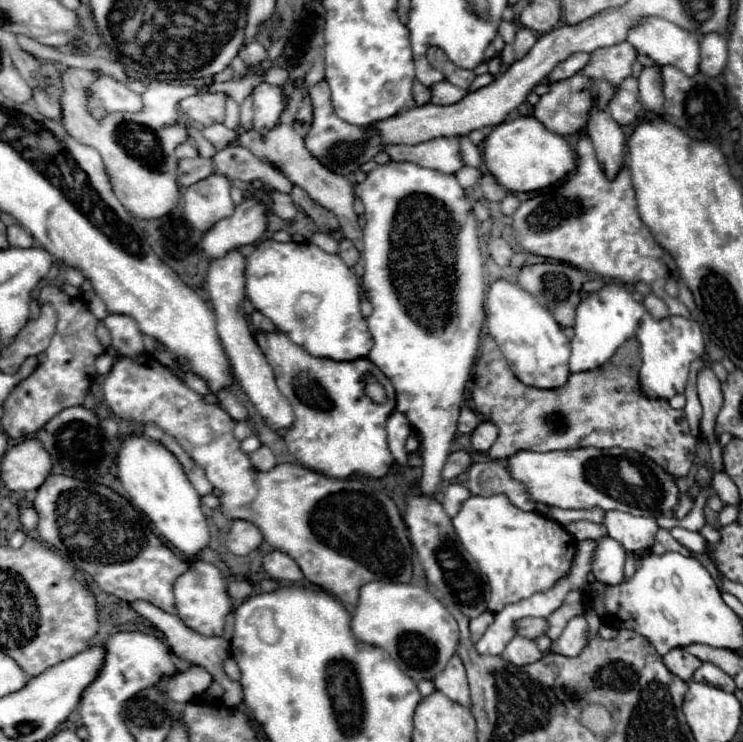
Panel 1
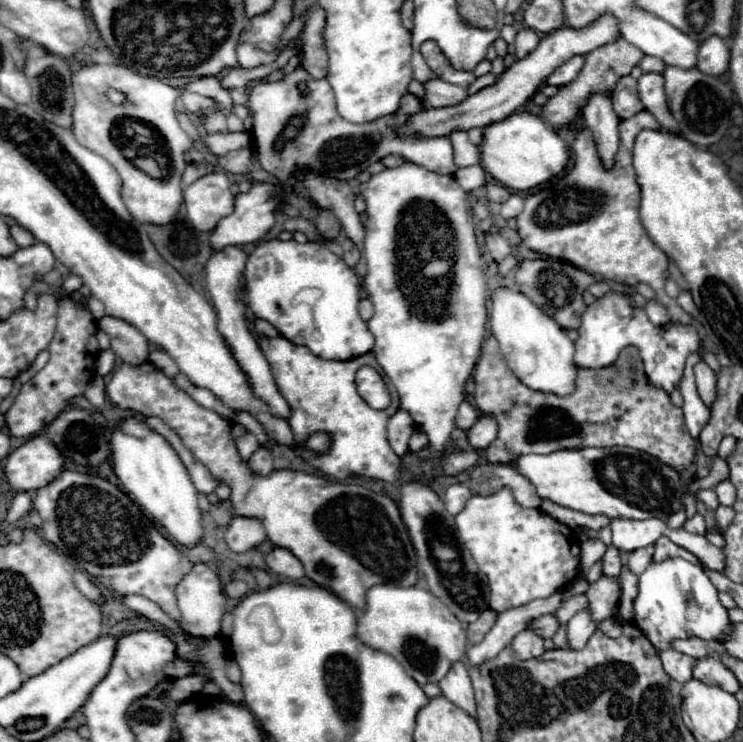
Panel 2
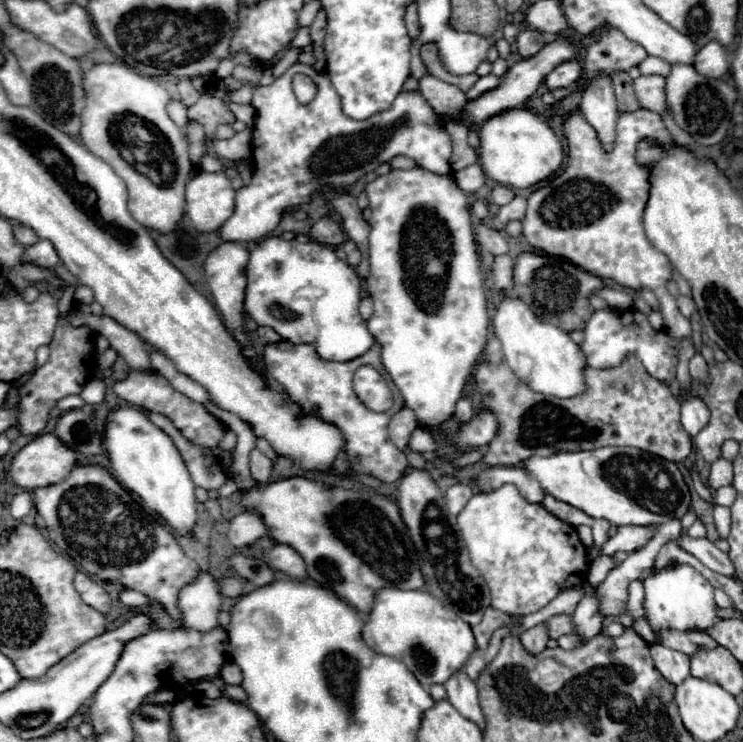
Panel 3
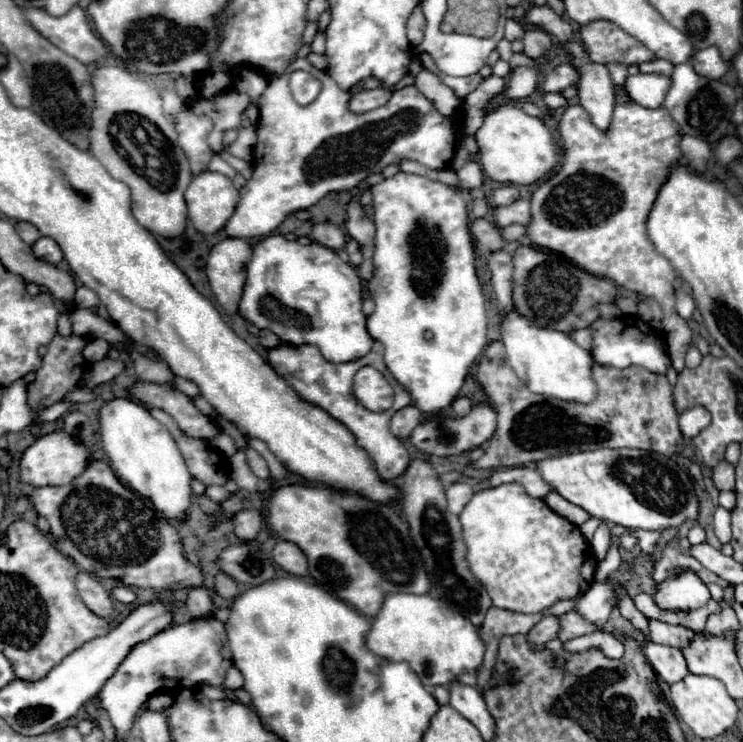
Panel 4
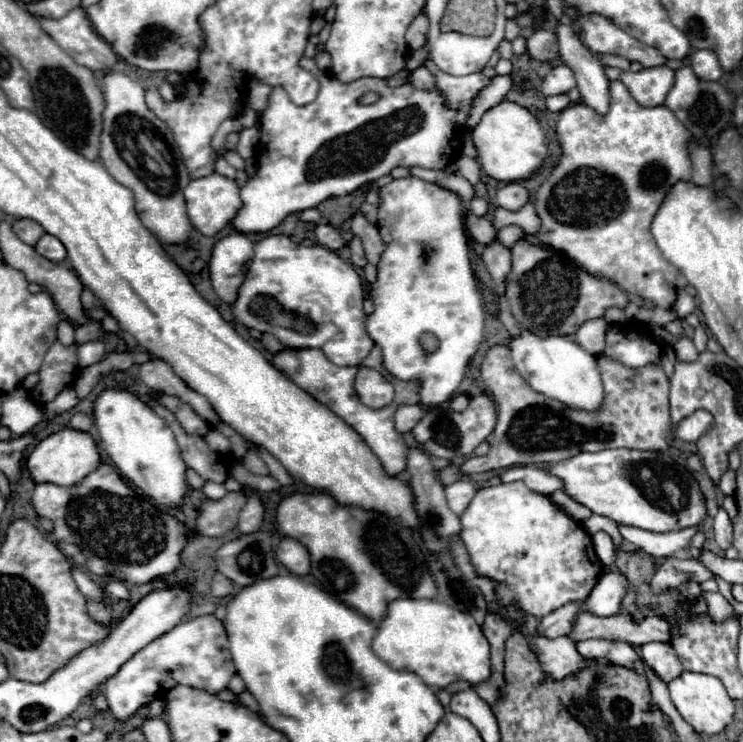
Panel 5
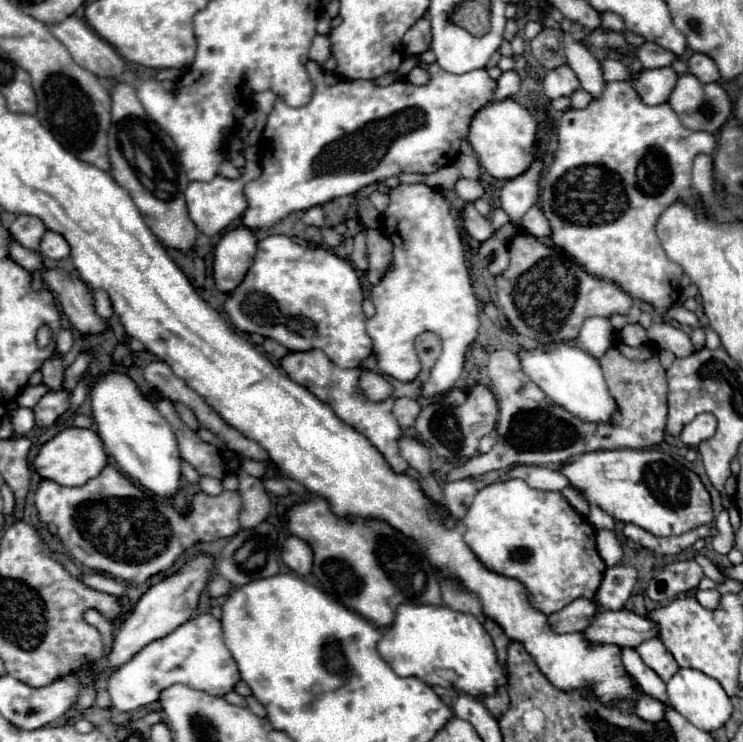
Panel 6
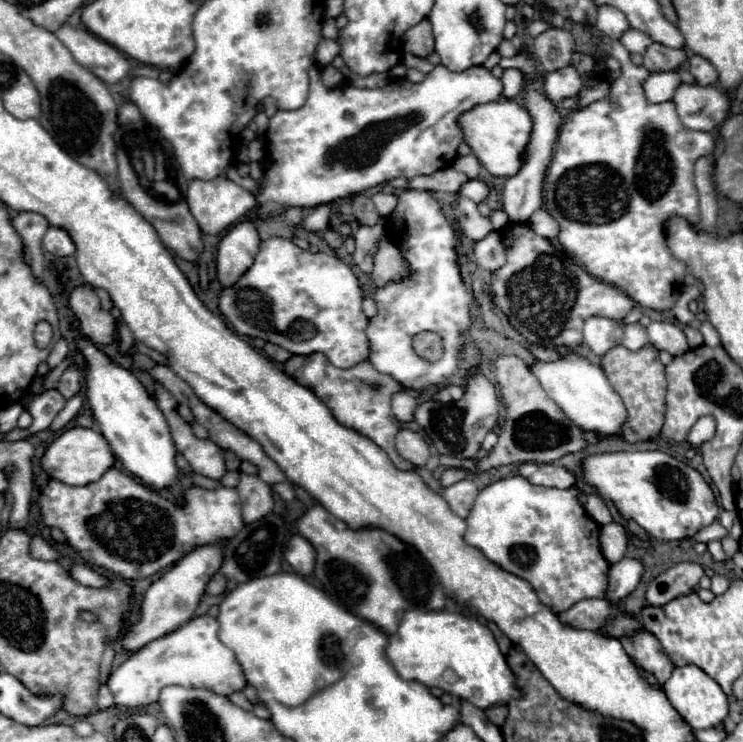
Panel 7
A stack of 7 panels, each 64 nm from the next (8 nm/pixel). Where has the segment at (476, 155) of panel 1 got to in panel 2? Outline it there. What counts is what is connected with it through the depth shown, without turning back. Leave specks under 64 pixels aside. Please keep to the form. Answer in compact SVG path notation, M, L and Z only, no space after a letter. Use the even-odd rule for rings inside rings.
M456 130L450 134L452 146L454 146L454 164L458 168L462 166L474 166L480 162L480 150L468 140L468 134L464 130Z

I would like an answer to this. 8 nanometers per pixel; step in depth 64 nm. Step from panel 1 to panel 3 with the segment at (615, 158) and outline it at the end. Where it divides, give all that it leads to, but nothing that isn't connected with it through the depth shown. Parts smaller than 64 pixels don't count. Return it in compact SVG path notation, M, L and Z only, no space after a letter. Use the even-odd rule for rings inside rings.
M600 72L586 84L582 92L580 110L584 112L586 120L596 128L604 148L612 150L618 108L616 108L612 78L606 72Z

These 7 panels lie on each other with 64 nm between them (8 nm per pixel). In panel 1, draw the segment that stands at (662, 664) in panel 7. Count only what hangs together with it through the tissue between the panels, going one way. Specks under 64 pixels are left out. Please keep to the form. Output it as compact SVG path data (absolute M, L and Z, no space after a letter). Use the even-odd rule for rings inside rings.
M672 648L668 654L662 656L666 668L678 676L684 682L692 680L692 674L696 672L696 668L702 664L698 658L692 658L692 654L684 654L682 648Z

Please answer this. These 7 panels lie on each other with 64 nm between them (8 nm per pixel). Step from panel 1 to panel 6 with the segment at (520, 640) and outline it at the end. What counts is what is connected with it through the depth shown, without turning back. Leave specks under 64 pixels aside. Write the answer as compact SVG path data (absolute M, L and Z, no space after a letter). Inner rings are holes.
M578 598L576 602L570 602L564 610L550 614L550 624L556 632L580 632L590 624L590 618L594 618L598 612L598 604L594 600Z

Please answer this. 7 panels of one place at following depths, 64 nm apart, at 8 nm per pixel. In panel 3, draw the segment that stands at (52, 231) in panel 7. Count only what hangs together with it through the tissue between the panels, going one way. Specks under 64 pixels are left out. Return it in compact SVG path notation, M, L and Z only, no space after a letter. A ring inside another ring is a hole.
M38 240L36 244L32 244L26 250L24 258L28 262L34 262L34 264L42 266L42 268L54 268L58 264L58 260L60 260L58 252L56 252L56 248L54 248L54 244L50 240Z

